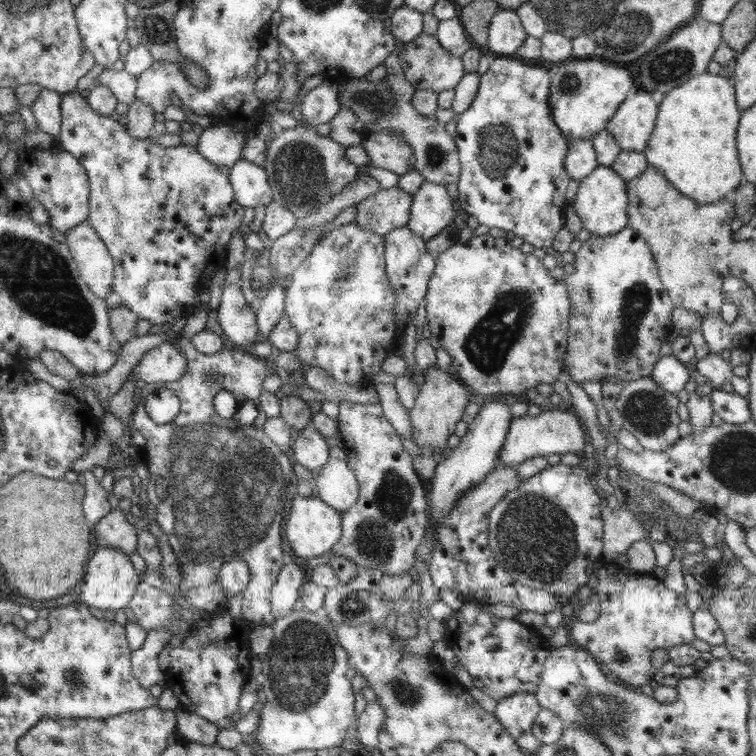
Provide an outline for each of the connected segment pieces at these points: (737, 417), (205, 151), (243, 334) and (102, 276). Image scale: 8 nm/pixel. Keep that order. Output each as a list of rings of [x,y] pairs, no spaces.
[[[713,389],[709,394],[714,413],[728,424],[744,424],[752,420],[750,405],[744,397],[736,393],[728,393],[722,389]]]
[[[214,124],[213,127],[205,128],[197,145],[200,155],[206,157],[210,163],[232,168],[242,158],[242,151],[248,133],[238,131],[228,125]]]
[[[225,284],[217,308],[217,321],[228,343],[250,344],[259,334],[255,311],[238,284]]]
[[[85,220],[66,233],[66,244],[88,288],[106,299],[114,281],[114,260],[92,225]]]

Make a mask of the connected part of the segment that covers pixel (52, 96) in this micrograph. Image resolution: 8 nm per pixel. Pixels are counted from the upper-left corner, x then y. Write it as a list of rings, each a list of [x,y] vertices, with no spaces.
[[[42,87],[38,98],[31,104],[32,112],[38,124],[38,130],[54,138],[61,134],[61,98],[63,94]]]

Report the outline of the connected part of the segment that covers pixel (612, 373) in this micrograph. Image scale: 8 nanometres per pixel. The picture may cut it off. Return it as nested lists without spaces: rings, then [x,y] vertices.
[[[626,226],[616,234],[606,236],[592,235],[583,242],[578,252],[575,253],[575,259],[576,261],[573,265],[576,270],[574,270],[573,274],[564,278],[570,301],[570,320],[567,332],[567,349],[565,352],[564,364],[568,365],[566,370],[568,370],[570,378],[572,378],[576,384],[581,385],[581,381],[584,380],[596,380],[600,382],[603,378],[617,378],[618,380],[627,382],[638,380],[639,378],[650,377],[656,361],[661,357],[660,345],[664,344],[668,335],[673,331],[671,316],[675,306],[669,297],[668,291],[661,283],[658,266],[650,252],[649,244],[633,228]]]

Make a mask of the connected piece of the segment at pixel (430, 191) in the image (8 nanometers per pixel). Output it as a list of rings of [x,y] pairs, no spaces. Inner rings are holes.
[[[426,181],[414,195],[407,226],[425,241],[430,240],[456,218],[456,207],[446,186]]]

